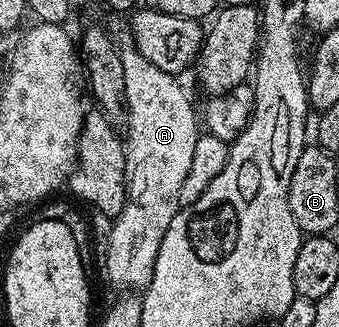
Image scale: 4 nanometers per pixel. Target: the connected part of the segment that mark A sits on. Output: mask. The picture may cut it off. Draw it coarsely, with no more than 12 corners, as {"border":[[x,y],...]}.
{"border":[[123,65],[125,203],[106,276],[141,292],[201,134],[181,80]]}

